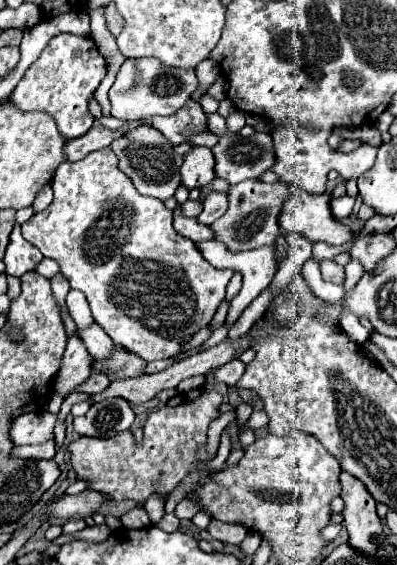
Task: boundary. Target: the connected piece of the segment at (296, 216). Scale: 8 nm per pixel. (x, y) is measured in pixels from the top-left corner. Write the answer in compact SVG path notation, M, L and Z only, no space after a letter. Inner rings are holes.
M292 187L292 195L282 207L280 225L284 231L302 233L310 241L324 241L328 245L346 245L354 233L342 221L330 217L330 195L322 193L310 197L310 193Z

